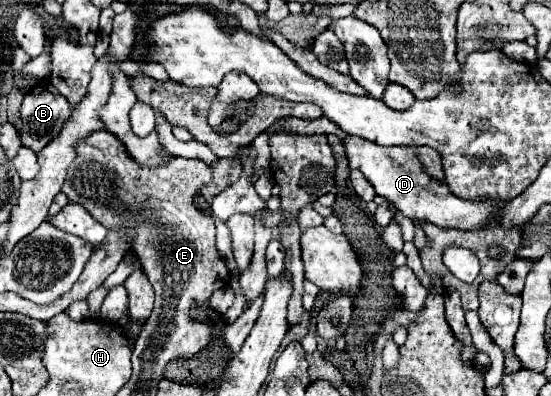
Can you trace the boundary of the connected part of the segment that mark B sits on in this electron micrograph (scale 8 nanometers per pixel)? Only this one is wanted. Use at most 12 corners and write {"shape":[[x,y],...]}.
{"shape":[[35,84],[21,104],[21,142],[41,152],[69,102]]}

